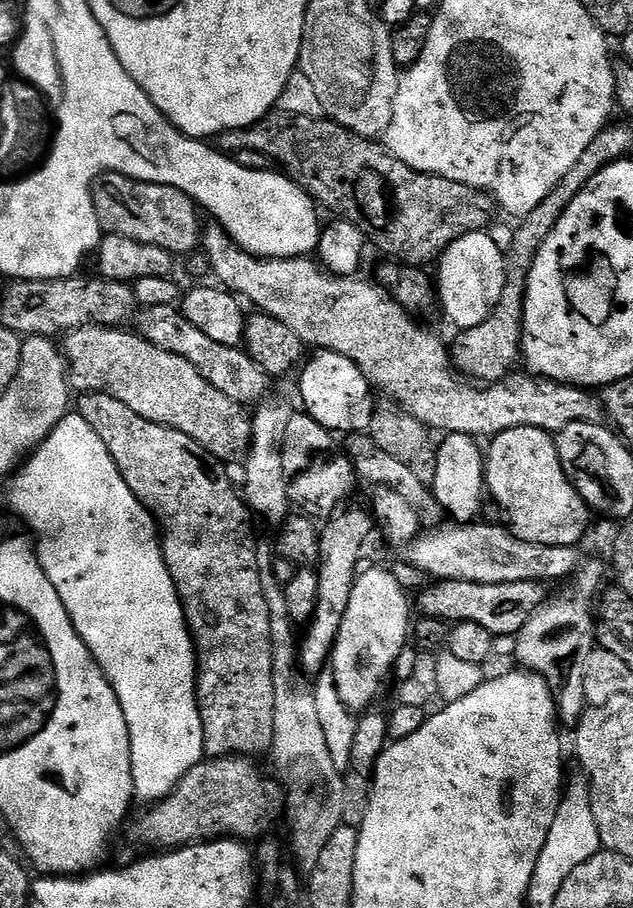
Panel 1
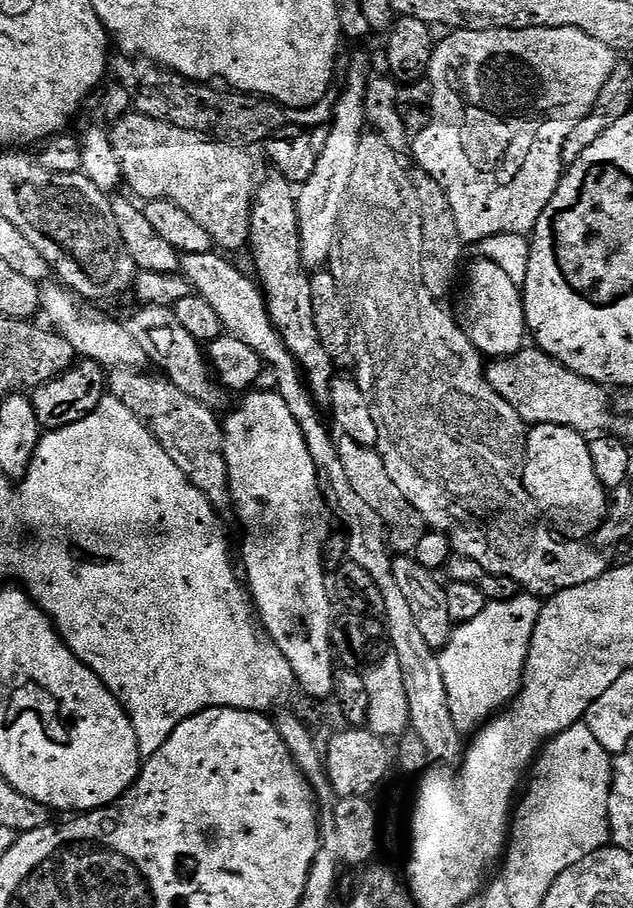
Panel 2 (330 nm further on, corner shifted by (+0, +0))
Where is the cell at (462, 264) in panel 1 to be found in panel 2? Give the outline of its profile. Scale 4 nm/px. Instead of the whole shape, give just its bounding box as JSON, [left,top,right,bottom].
[458,258,526,357]

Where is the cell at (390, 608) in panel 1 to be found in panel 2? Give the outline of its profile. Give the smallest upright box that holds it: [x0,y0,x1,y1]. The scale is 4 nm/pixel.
[338,439,426,554]

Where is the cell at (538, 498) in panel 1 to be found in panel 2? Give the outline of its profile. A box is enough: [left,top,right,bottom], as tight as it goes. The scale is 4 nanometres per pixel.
[524,424,609,542]

